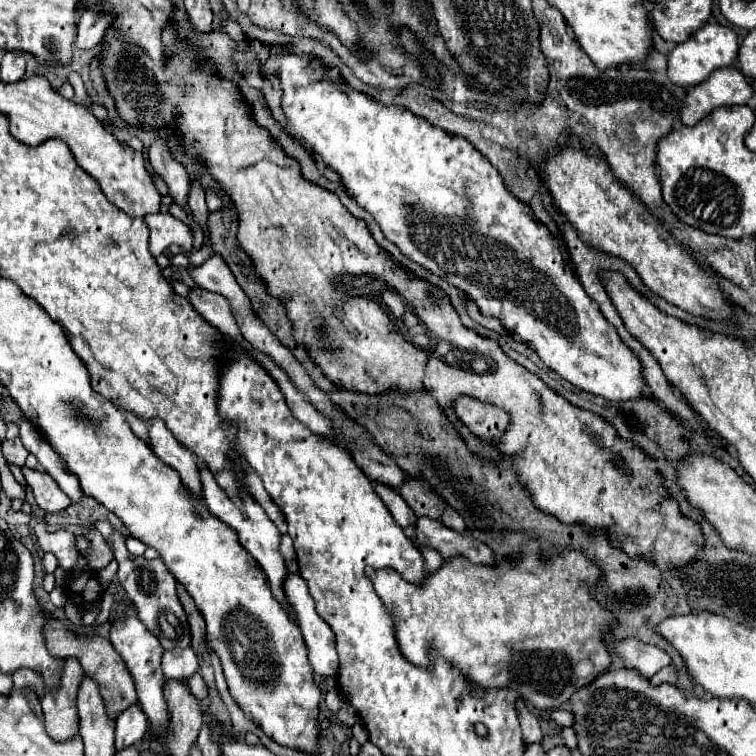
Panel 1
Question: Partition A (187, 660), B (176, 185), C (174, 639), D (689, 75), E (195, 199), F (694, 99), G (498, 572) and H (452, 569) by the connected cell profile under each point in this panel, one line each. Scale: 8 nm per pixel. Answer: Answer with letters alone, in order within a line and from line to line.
A
B
C
D
E
F
G H

